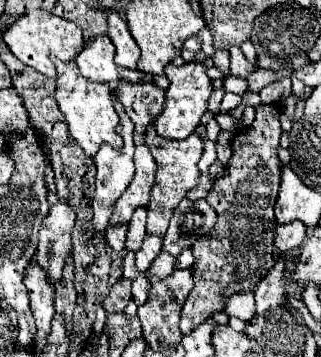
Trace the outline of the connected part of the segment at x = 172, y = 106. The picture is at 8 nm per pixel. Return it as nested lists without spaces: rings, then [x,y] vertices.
[[[187,62],[183,66],[169,64],[165,68],[165,74],[169,78],[169,88],[165,90],[165,110],[151,122],[155,132],[167,140],[183,140],[191,136],[201,120],[201,116],[207,112],[207,100],[213,90],[209,76],[205,74],[205,66],[201,62]]]

